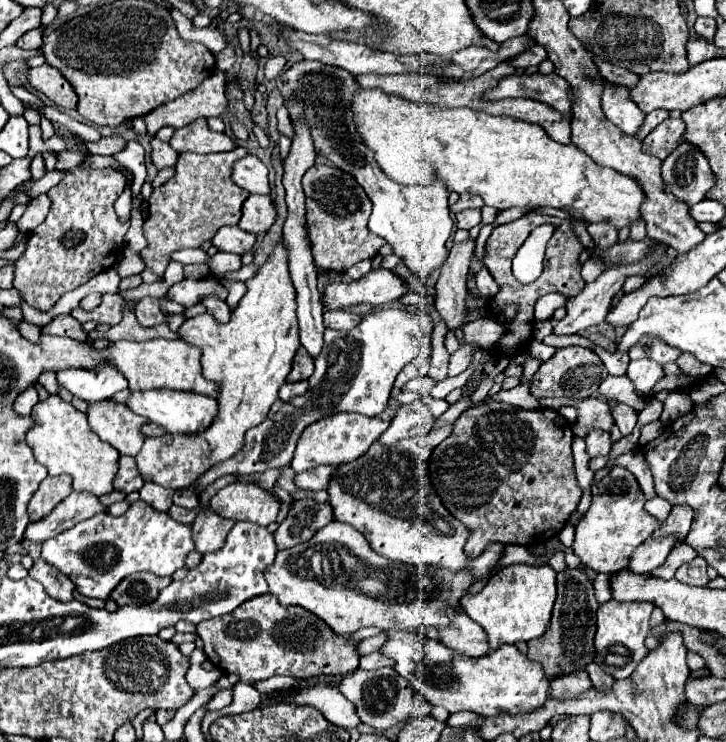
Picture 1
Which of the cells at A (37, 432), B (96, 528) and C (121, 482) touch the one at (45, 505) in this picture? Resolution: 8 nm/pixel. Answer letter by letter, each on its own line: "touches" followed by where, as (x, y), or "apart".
A: touches (62, 474)
B: apart
C: apart

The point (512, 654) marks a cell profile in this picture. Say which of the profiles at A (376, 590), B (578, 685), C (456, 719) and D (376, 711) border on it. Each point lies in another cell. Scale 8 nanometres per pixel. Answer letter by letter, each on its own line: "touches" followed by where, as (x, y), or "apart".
A: touches (398, 629)
B: touches (547, 689)
C: touches (470, 711)
D: touches (405, 679)

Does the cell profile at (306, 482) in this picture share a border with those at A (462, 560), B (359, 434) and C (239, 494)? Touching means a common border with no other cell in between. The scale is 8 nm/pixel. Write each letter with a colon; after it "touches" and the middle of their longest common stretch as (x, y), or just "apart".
A: touches (333, 477)
B: touches (317, 466)
C: apart

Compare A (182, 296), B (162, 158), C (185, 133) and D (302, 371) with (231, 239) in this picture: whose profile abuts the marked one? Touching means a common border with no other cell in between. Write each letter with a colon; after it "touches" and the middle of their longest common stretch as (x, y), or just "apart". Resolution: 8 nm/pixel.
A: apart
B: apart
C: apart
D: apart

